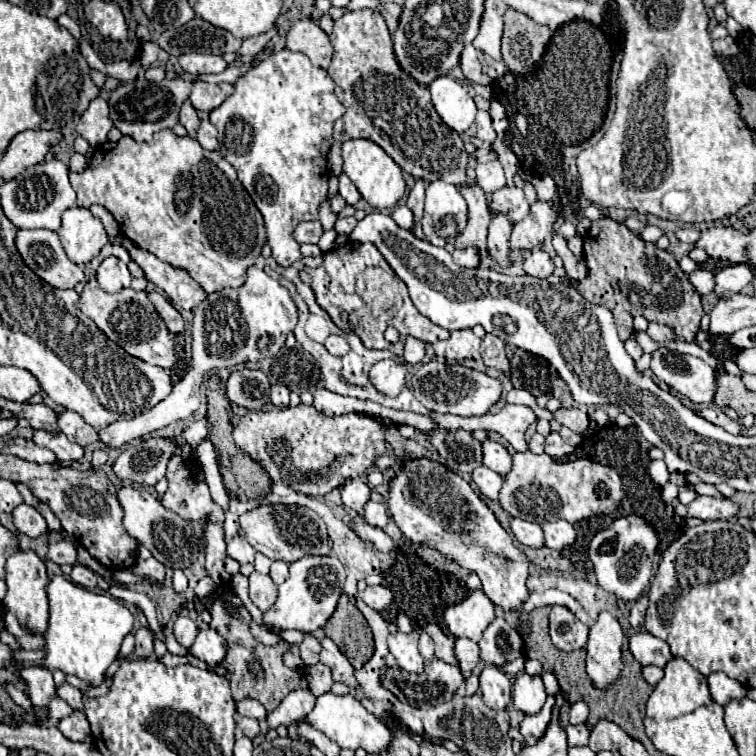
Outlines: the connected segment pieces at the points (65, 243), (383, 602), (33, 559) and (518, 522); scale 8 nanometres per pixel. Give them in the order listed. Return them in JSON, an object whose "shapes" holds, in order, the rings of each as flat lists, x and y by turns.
{"shapes":[[[70,207,62,213,58,235,66,255,78,265,90,263,110,241,102,221,84,207]],[[368,585,362,593,360,593,360,597,364,599,364,603,368,605,368,607,372,607,372,609,376,609,376,611,382,611,382,609,386,609,390,603,392,603,392,591,390,589,386,589,386,587,382,587,382,585]],[[34,551,14,553,6,563,6,583,8,583,8,593,2,601,4,607,8,607,16,615,24,633,32,637,44,637,48,629,48,597,46,597,48,575,44,561]],[[510,519,510,529,512,529,512,535,522,543,522,545,528,545,528,547,544,547,544,533,542,533,542,527,538,523,530,523,530,521,524,521,524,519]]]}

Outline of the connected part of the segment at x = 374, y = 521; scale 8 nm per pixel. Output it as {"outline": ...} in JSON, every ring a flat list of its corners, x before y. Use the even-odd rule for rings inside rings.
{"outline":[[368,501,364,507,364,517,370,525,378,525,378,527,386,527,390,515,386,511,384,503,376,503,376,501]]}

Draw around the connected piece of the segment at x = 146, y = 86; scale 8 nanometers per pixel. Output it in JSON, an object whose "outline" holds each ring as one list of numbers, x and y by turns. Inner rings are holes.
{"outline":[[136,77,134,81,120,83,110,99,110,119,116,129,122,131,122,135,132,137,134,141,152,141,152,135,162,129,170,129,178,123,178,111,180,105,188,99,190,87,194,81,186,79,162,79,160,83,146,81,144,77]]}

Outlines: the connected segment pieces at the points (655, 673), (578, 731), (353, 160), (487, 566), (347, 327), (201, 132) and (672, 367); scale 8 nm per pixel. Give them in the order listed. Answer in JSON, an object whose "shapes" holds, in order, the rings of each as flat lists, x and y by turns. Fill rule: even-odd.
{"shapes":[[[650,665,650,667,644,667,644,669,642,669,642,677,644,677,650,685,656,685,656,683,664,677,664,671,662,671,660,667,652,667,652,665]],[[568,725,568,727,566,727,568,747,588,745,588,735,590,735,590,731,586,729,586,725]],[[368,139,344,141,342,159,344,159,344,173,358,187,362,199,366,203,370,203,372,207,392,209,404,197,406,183,404,183,404,177,402,177,402,169,394,163,394,159,390,155,386,155,386,151,380,145,368,141]],[[430,459,408,461,390,481,388,509,404,537,428,545,458,565,474,571,494,605,504,611,518,611,528,599,528,557,512,545,508,531,502,529,494,513,460,475]],[[348,241,346,245,324,253,320,267,304,267,300,271,300,279,312,287,318,305,330,315,330,319,342,331,356,331,356,335,360,335,364,347,368,349,388,349,394,355,402,355,404,339,408,335,424,343,434,343,450,336,448,330,434,325,428,317,416,311,410,301,408,289,404,287,404,281,392,271,384,255,380,255,380,251,372,247,372,243],[386,325,394,325,400,331,400,343,388,343,384,339]],[[206,117,200,123,196,139,202,145,202,149,206,149,206,151,218,151,220,149,220,143,218,143,218,137,216,137,216,127]],[[660,347,652,353,650,369,658,381,666,383,694,405,712,403,716,393,716,371,702,359]]]}

